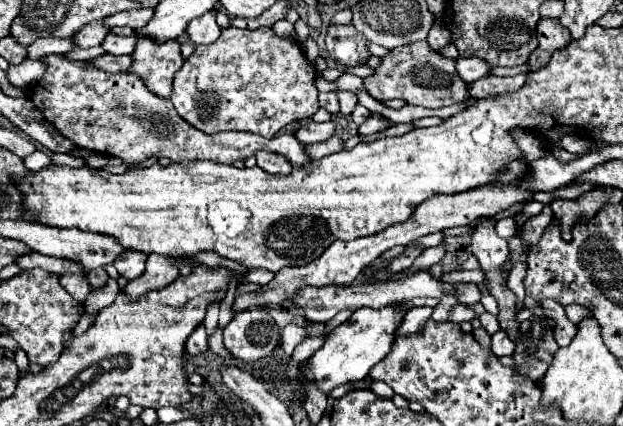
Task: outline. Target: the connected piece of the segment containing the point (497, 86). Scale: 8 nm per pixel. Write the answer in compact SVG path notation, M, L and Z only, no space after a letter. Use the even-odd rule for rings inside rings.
M519 73L515 77L481 77L469 85L469 95L475 99L485 99L491 95L513 93L521 89L525 81L527 81L525 73Z

